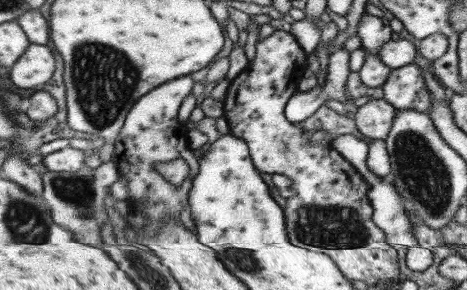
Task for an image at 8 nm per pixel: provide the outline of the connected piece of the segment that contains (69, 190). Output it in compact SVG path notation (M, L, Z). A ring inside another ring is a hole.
M113 161L101 163L95 173L74 174L69 171L52 171L40 169L42 181L41 198L48 205L51 218L55 224L71 231L77 242L87 246L101 246L99 241L101 223L108 221L104 212L104 199L109 194L108 187L118 180L119 170Z

